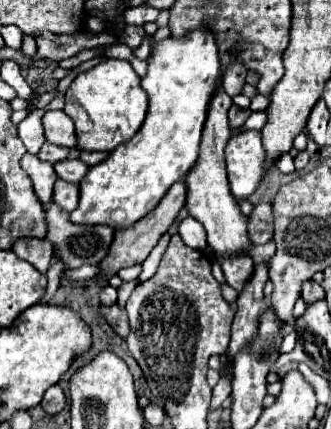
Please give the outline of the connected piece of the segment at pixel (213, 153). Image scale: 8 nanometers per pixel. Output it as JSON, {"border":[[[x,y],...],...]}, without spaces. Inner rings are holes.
{"border":[[[220,89],[210,103],[208,121],[206,121],[206,127],[202,133],[200,157],[186,179],[186,187],[188,187],[186,209],[190,211],[190,215],[194,219],[198,219],[204,225],[204,229],[208,233],[208,245],[214,249],[216,259],[222,265],[226,283],[230,287],[234,287],[236,291],[242,291],[242,285],[246,285],[246,277],[250,277],[250,269],[254,269],[254,261],[248,255],[238,255],[242,249],[250,247],[250,241],[246,241],[246,219],[248,217],[244,217],[240,213],[240,207],[228,189],[224,147],[226,147],[230,135],[232,135],[232,131],[228,127],[228,105],[224,101],[224,91]]]}

